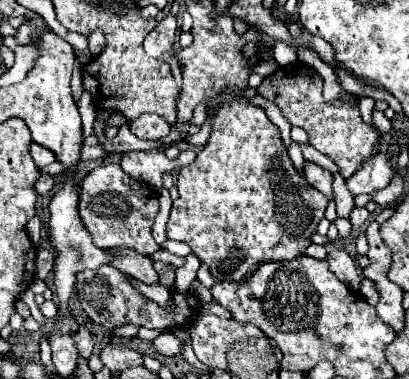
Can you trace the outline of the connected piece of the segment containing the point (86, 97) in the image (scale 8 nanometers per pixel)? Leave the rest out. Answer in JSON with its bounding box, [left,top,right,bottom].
[76,90,96,137]

